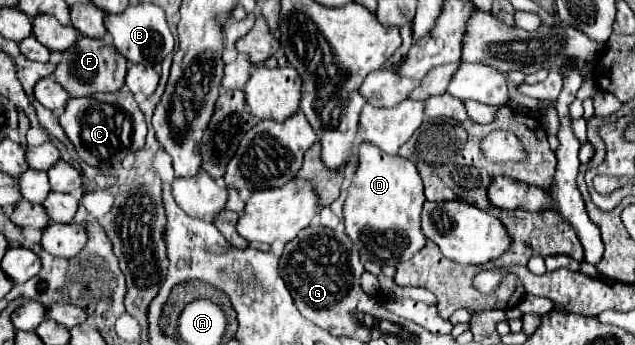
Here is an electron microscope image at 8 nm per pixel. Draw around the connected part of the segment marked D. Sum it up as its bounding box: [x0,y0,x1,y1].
[343,143,427,265]

